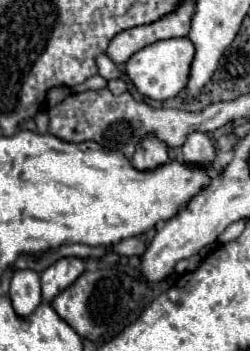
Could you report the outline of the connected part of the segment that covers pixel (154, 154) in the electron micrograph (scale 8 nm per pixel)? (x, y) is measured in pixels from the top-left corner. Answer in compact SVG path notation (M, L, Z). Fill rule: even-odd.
M145 137L145 141L137 143L135 155L133 155L133 165L135 169L147 171L153 169L169 159L167 155L167 145L163 141L157 141L157 137Z

